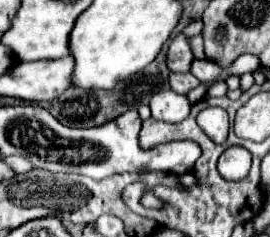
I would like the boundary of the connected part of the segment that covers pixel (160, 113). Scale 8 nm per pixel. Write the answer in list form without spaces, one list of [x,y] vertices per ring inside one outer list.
[[[161,90],[151,98],[151,116],[163,122],[177,124],[189,116],[191,104],[185,96],[179,96],[177,92],[171,90]]]

